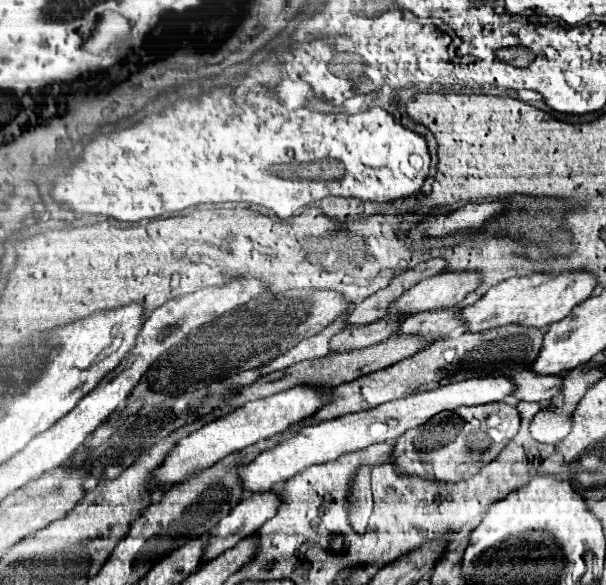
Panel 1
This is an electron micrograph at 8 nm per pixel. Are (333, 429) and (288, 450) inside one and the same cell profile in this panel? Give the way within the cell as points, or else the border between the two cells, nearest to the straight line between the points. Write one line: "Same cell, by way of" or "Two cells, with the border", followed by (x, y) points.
Same cell, by way of (299, 446), (291, 448)

